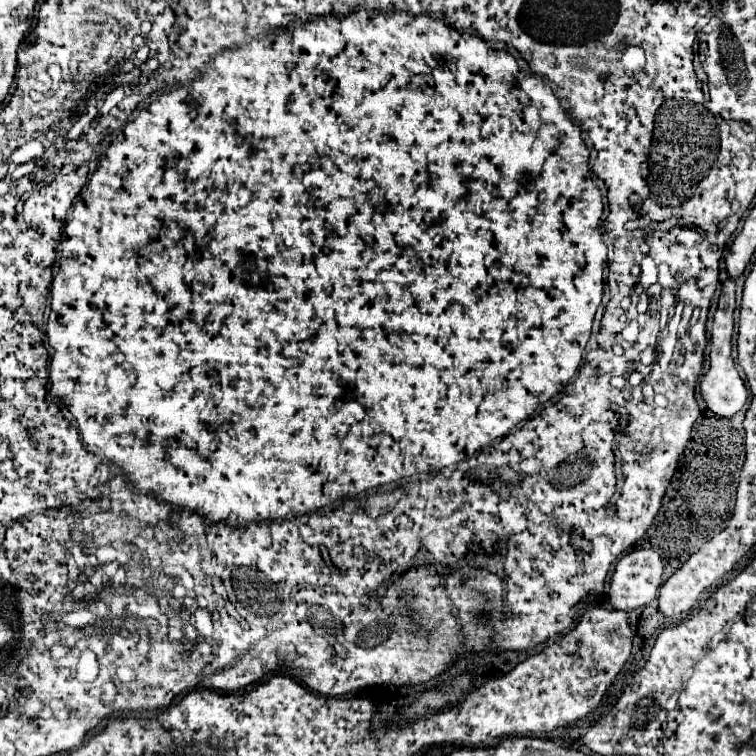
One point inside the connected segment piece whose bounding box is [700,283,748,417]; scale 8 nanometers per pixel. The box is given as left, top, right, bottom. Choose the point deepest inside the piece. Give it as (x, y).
(724, 392)

